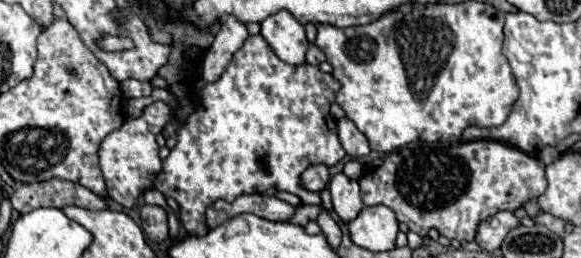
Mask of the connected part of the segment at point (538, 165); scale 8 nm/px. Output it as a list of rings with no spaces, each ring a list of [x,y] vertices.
[[[479,139],[479,141],[461,141],[457,145],[449,145],[449,143],[423,143],[423,145],[405,145],[401,147],[399,151],[393,151],[389,155],[385,155],[383,163],[371,171],[371,173],[365,173],[361,179],[359,179],[359,187],[361,187],[361,201],[363,205],[387,205],[389,209],[395,211],[397,215],[397,221],[399,223],[405,223],[409,227],[409,231],[415,231],[417,235],[425,237],[429,233],[429,229],[437,229],[441,235],[445,235],[447,239],[459,239],[459,241],[473,241],[475,233],[477,233],[477,225],[499,213],[499,211],[515,211],[519,209],[521,205],[525,205],[529,199],[533,197],[539,197],[545,189],[547,189],[547,179],[545,179],[545,163],[541,163],[539,159],[527,155],[527,153],[521,153],[519,149],[513,149],[513,145],[509,143],[503,143],[503,141],[495,141],[495,139]]]

